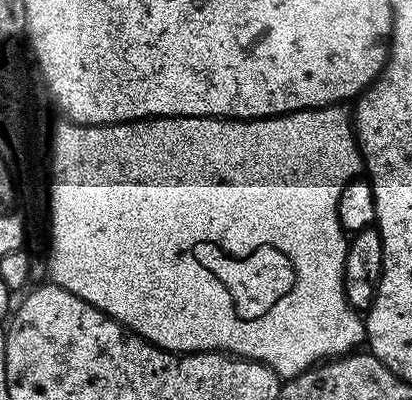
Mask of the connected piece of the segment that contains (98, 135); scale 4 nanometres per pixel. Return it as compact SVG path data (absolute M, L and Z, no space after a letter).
M344 104L328 105L322 109L304 109L294 113L285 113L282 117L259 117L256 119L226 119L223 117L150 117L144 121L128 121L125 125L76 125L74 121L62 120L62 125L51 133L51 190L48 192L47 215L53 219L53 242L47 250L48 276L52 284L71 291L71 295L79 295L91 307L103 311L120 325L124 325L133 333L138 333L144 341L150 341L168 353L223 353L235 357L243 357L246 361L257 361L273 370L278 377L288 379L298 377L306 369L312 369L315 363L324 363L335 357L346 356L358 348L357 345L366 340L365 323L362 314L354 309L349 297L345 294L345 250L347 234L339 223L339 195L343 195L343 187L354 180L362 172L363 158L350 113Z

